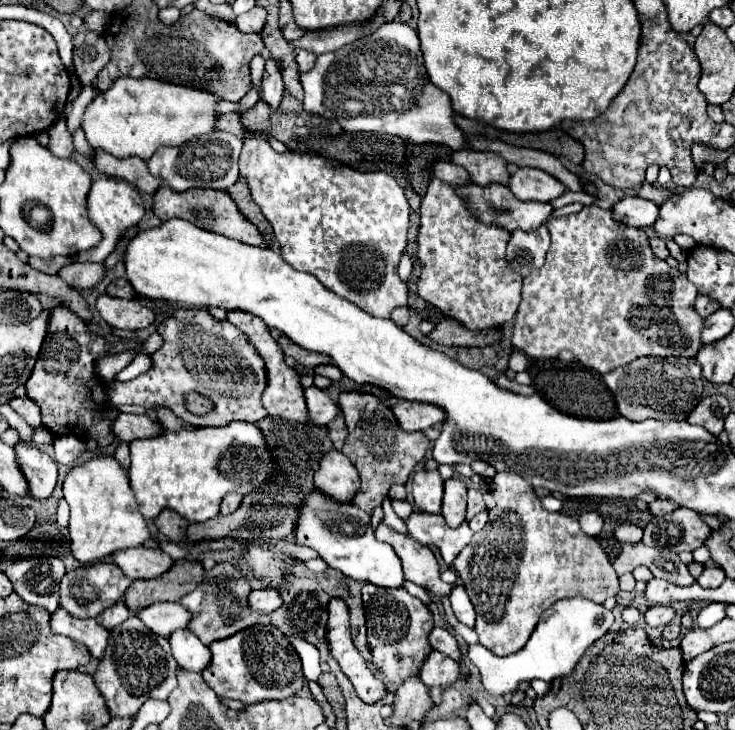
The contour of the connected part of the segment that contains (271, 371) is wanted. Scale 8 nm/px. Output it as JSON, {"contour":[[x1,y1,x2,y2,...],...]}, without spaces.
{"contour":[[242,310,228,312,228,322,232,322,236,328,240,328,250,338,256,352,262,354,262,360,266,364,266,378,268,378,266,392,262,394,262,404,268,410,268,414,278,416,282,420,290,420,290,422,310,422,306,404,304,404,304,388,300,384,300,374,284,362,284,354,282,354,280,346,274,342,274,338,270,336,270,330,266,328,266,324,262,320,258,320,258,316,246,314]]}

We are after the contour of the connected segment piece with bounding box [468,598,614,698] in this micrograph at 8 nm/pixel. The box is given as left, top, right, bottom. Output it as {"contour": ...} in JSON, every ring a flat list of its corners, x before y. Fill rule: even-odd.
{"contour":[[562,598,554,606,550,606,540,622,536,624,526,646,510,656,496,656,482,644,474,644,468,648,468,658,478,666,482,684,492,698,512,694,522,682,532,682,536,678,552,682,554,678,568,676,586,648,602,638,614,622,614,614,606,610,602,604,596,604,586,598]]}

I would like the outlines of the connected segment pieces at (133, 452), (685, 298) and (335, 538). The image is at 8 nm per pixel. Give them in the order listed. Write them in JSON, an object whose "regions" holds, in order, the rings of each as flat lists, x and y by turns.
{"regions":[[[248,422,196,432,164,432,158,438,134,440,130,442,130,460,130,488,146,520,154,520,162,510,170,508,188,522,206,522,218,514,222,496,232,488,242,494,254,488,260,490,276,472,262,432]],[[584,206,578,214,570,214,570,216,562,216,562,218,550,218,548,220,548,230,552,236,552,244,550,250,546,254,546,262,542,268,534,270,528,278,524,278,522,284,522,300,518,306,518,314,516,314,516,322,514,322,514,334,512,334,512,344,516,350,522,350,526,356,534,359,550,359,558,358,560,353,571,352,574,355,574,360,582,362,584,366,606,374,612,368,618,366,626,366,632,360,640,358,640,356,684,356,684,358,692,358,698,354,700,350,700,332,702,332,702,324,704,320,694,312,694,300,696,300,696,288,694,284,686,278,686,274,678,272,676,268,668,266,666,260,660,260,654,256,650,244,648,244,648,236,642,228,630,228,624,224,618,224,612,218,610,210,602,210,598,206]],[[310,492,296,524,296,544,314,548,330,568,340,570,352,580,370,582,382,588,402,588,404,572,400,558,390,544,378,542,370,526,370,516,354,504,340,504,320,492]]]}

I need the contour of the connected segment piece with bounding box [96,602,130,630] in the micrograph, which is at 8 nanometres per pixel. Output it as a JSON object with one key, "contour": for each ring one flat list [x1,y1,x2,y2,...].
{"contour":[[118,602,116,606,112,606,112,608,108,608,106,612,102,612,102,616,98,616,96,622,98,622,102,628,112,630,114,626,122,624,128,616,130,616,130,612,128,612,128,608,124,606,124,602]]}

